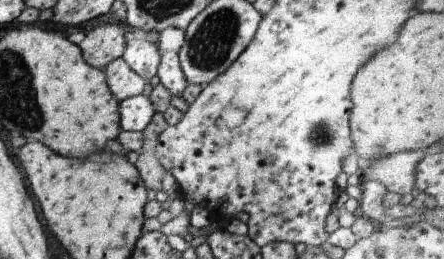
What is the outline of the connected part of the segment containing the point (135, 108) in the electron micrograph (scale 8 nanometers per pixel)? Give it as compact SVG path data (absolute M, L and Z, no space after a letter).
M138 95L123 100L118 104L121 131L143 131L155 113L150 99L146 95Z

